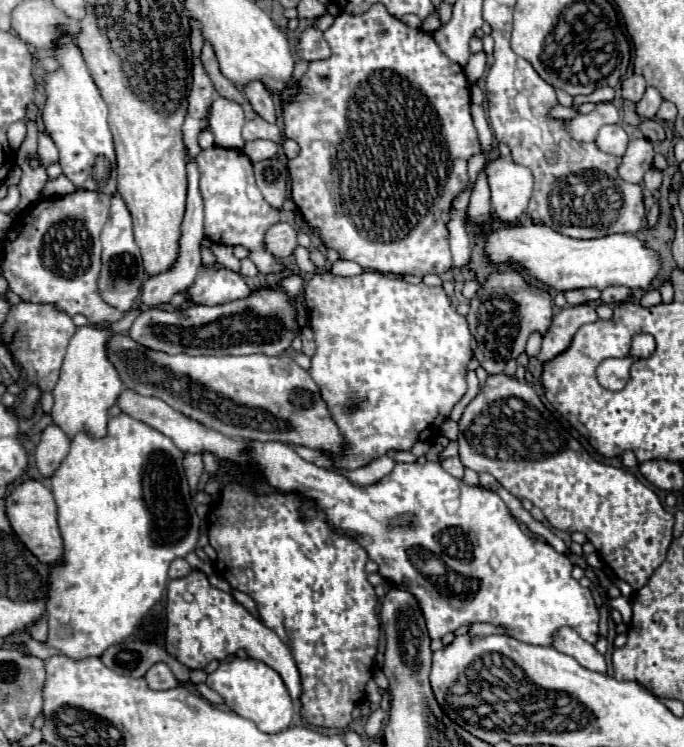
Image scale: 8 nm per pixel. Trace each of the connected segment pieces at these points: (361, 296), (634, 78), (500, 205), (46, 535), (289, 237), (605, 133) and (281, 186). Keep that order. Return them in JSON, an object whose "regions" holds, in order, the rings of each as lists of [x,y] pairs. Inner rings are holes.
{"regions":[[[[322,272],[306,282],[304,300],[316,340],[310,376],[320,386],[328,412],[348,442],[340,454],[328,454],[332,466],[356,470],[390,450],[412,450],[416,442],[432,440],[466,392],[466,366],[472,358],[466,318],[456,312],[446,292],[426,284],[414,286],[382,272],[362,272],[350,278]]],[[[632,74],[622,80],[622,98],[624,100],[640,102],[640,98],[644,96],[644,90],[646,90],[646,80],[640,74]]],[[[492,158],[488,168],[492,208],[498,220],[514,224],[522,218],[532,196],[532,172],[508,158]]],[[[24,480],[20,482],[10,500],[6,498],[6,514],[16,532],[16,536],[24,542],[24,546],[44,564],[56,564],[62,558],[62,536],[56,522],[56,504],[50,488],[46,488],[40,480]],[[10,508],[10,512],[8,512]]],[[[274,224],[268,234],[266,234],[266,248],[276,256],[276,258],[286,258],[294,252],[294,248],[298,246],[296,242],[296,228],[292,228],[290,224]]],[[[620,124],[602,126],[598,132],[598,138],[596,138],[596,146],[602,152],[622,156],[626,152],[626,146],[628,146],[628,136]]],[[[262,160],[254,164],[256,184],[272,208],[282,208],[286,198],[286,180],[288,168],[280,160]]]]}

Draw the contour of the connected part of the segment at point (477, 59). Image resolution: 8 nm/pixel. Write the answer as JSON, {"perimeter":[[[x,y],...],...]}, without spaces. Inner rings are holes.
{"perimeter":[[[484,50],[472,54],[472,72],[466,72],[468,80],[474,84],[482,76],[484,68],[486,68],[486,54],[484,54]]]}

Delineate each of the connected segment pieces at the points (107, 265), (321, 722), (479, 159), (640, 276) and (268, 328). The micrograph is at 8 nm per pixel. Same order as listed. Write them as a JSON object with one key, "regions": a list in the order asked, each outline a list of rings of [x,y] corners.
{"regions":[[[[118,194],[112,196],[110,216],[108,216],[108,222],[102,230],[100,240],[102,240],[102,270],[98,276],[98,292],[110,306],[114,306],[122,314],[126,314],[132,310],[132,306],[136,304],[136,300],[140,296],[140,286],[146,280],[146,270],[142,266],[140,248],[134,242],[132,216],[130,216],[124,200]]],[[[230,482],[224,492],[222,492],[222,500],[210,510],[210,544],[214,546],[214,550],[218,552],[218,560],[214,564],[216,574],[226,578],[230,582],[230,586],[234,590],[242,590],[248,596],[254,598],[254,602],[258,604],[258,612],[260,612],[260,620],[262,624],[266,624],[268,628],[272,628],[280,640],[290,648],[294,662],[298,666],[300,672],[300,680],[302,680],[302,708],[300,708],[300,716],[318,728],[346,728],[352,722],[352,710],[364,700],[366,696],[366,682],[372,678],[372,658],[376,654],[376,646],[378,646],[378,636],[380,636],[380,622],[376,616],[376,604],[378,604],[378,596],[374,594],[372,584],[366,578],[366,562],[368,556],[362,550],[362,546],[358,542],[354,542],[352,538],[344,538],[340,534],[336,534],[334,530],[328,528],[326,524],[326,516],[316,510],[314,502],[298,496],[298,494],[268,494],[268,496],[258,496],[254,492],[250,492],[242,482]]],[[[482,152],[470,158],[468,172],[470,172],[470,180],[472,180],[472,184],[474,184],[474,180],[476,180],[476,174],[478,174],[478,172],[480,172],[480,168],[484,166],[484,162],[486,162],[486,154],[482,154]]],[[[532,222],[488,232],[486,254],[494,264],[514,262],[520,268],[526,268],[534,278],[560,292],[588,286],[598,290],[606,290],[608,286],[646,290],[662,268],[660,254],[648,248],[646,242],[634,234],[610,234],[594,240],[576,240],[562,236],[544,224]]],[[[290,274],[280,282],[280,288],[260,288],[252,292],[244,300],[220,304],[220,306],[190,306],[186,310],[164,310],[164,308],[146,308],[128,330],[130,338],[140,342],[150,350],[160,350],[166,354],[268,354],[278,356],[290,348],[294,336],[300,332],[296,322],[296,308],[292,306],[292,298],[300,294],[304,282],[300,276]]]]}

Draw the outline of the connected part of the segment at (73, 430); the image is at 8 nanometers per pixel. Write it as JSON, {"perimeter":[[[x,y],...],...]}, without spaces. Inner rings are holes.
{"perimeter":[[[84,326],[72,336],[64,364],[60,370],[60,380],[52,390],[54,408],[52,408],[52,422],[68,434],[72,440],[78,432],[84,432],[92,438],[104,438],[106,426],[110,420],[110,408],[116,404],[116,398],[124,390],[124,384],[118,378],[116,368],[110,364],[106,356],[106,340],[112,336],[108,328],[92,328]]]}

